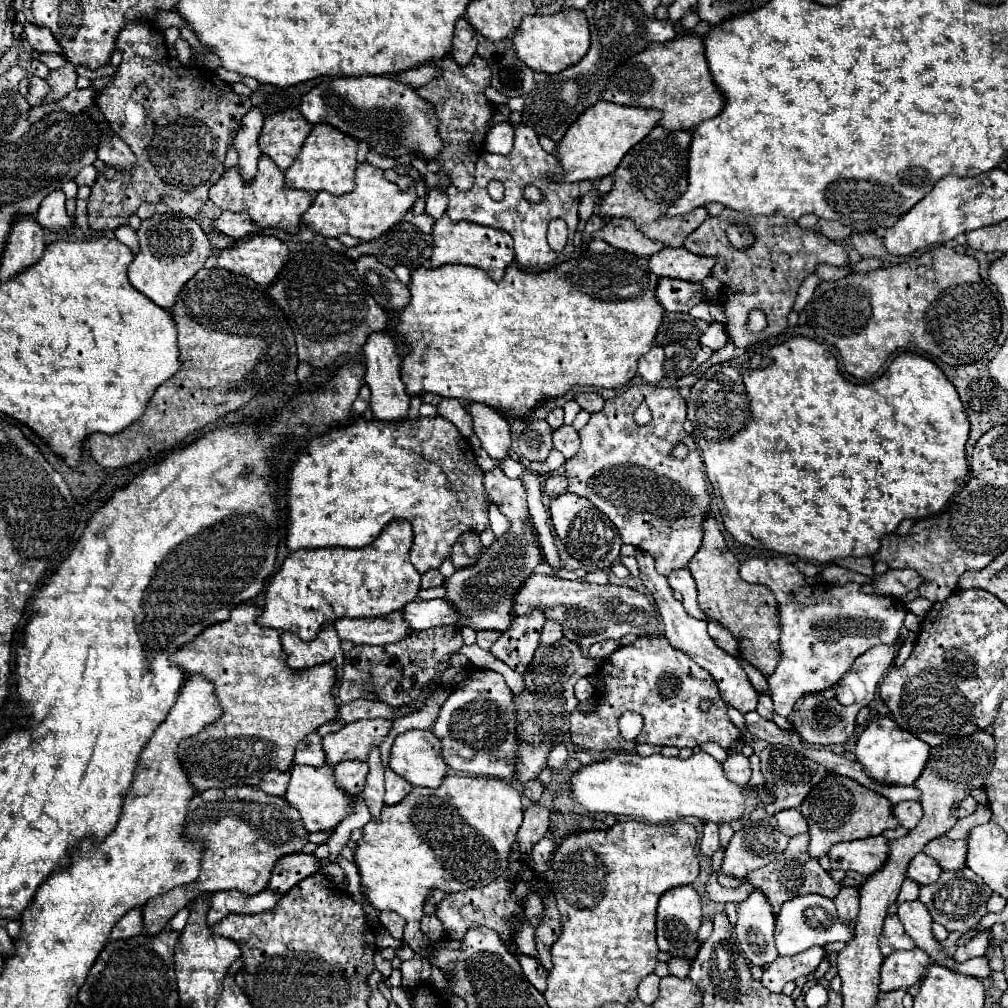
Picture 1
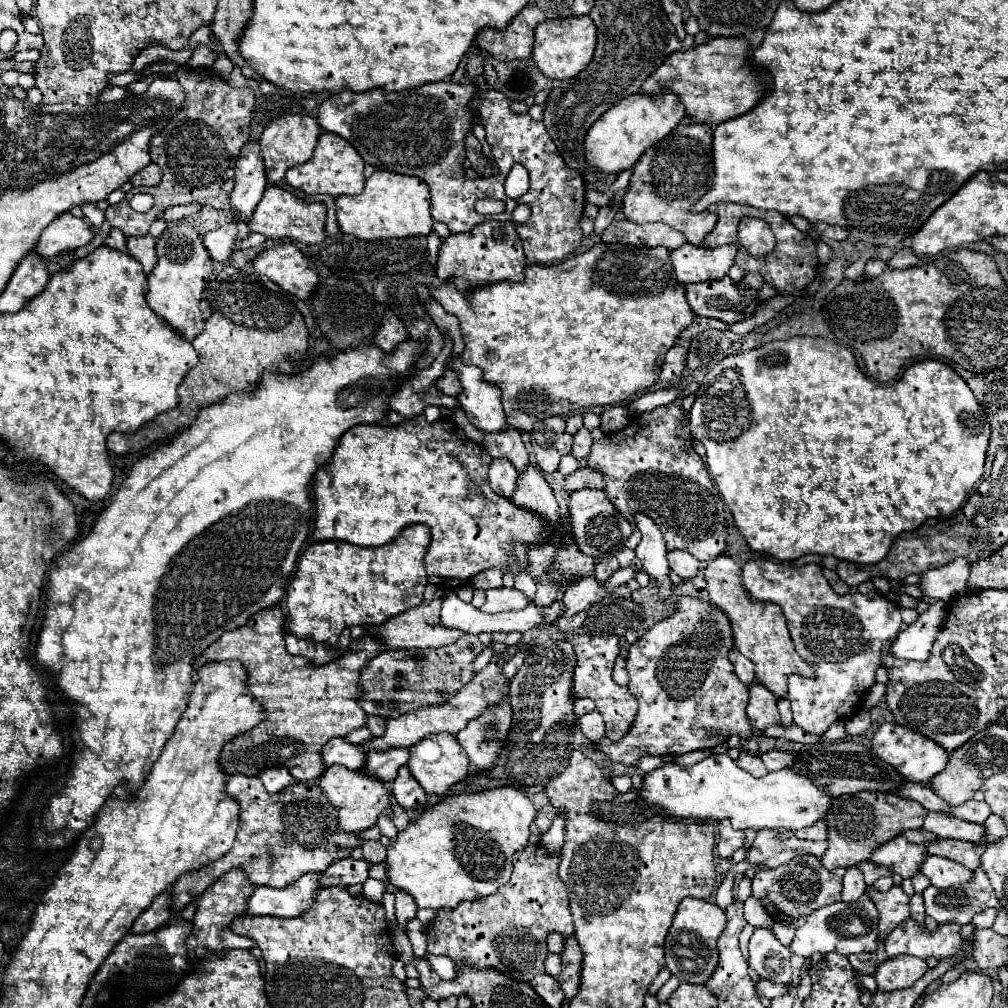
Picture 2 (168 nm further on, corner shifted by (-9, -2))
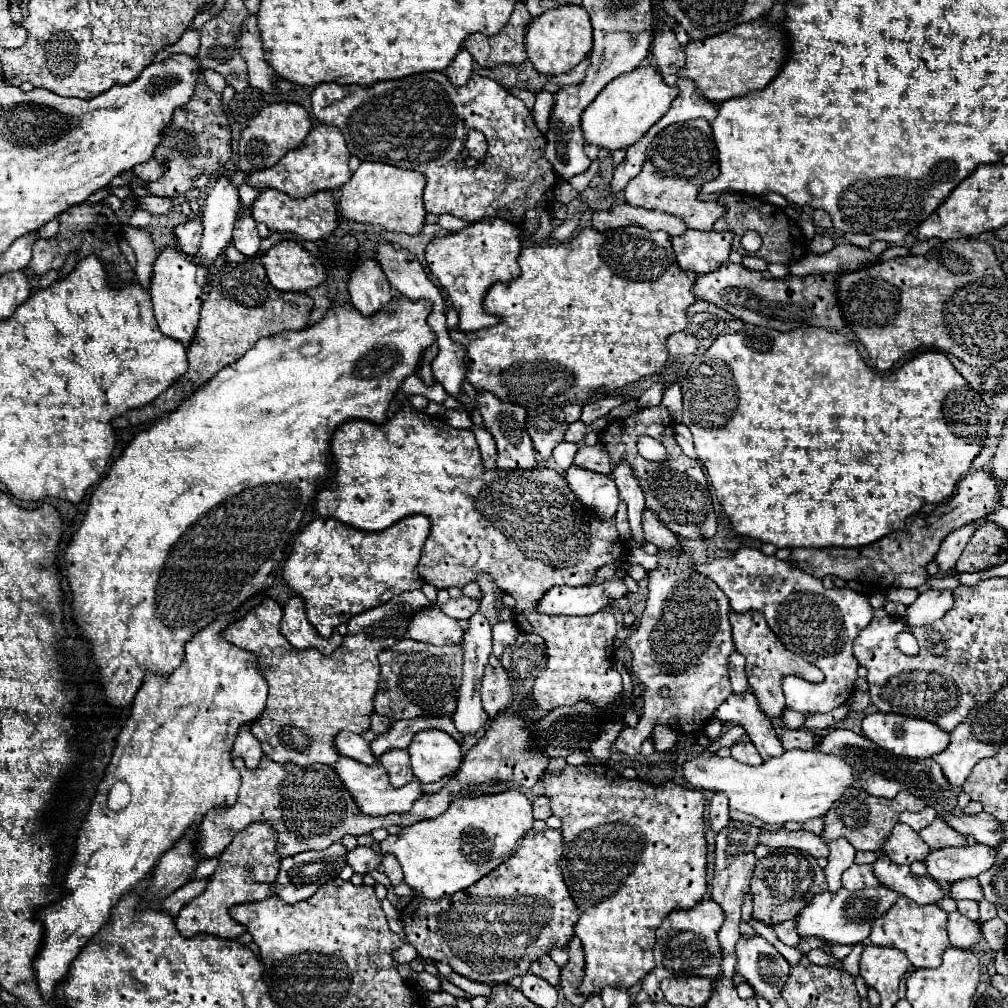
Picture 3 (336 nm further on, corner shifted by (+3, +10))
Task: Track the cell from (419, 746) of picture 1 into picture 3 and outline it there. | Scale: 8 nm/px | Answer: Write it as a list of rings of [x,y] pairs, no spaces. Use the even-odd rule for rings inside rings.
[[[442,730],[418,732],[410,746],[410,768],[420,782],[438,782],[456,772],[462,762],[460,744]]]

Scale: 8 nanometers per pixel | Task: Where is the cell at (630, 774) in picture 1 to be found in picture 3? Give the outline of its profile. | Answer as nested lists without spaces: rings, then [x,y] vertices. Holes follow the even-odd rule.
[[[786,750],[782,756],[770,758],[760,766],[744,766],[734,758],[720,758],[716,754],[700,754],[682,764],[682,774],[694,790],[722,792],[730,800],[732,810],[740,810],[760,818],[766,824],[784,824],[784,822],[806,822],[816,816],[824,816],[832,802],[838,800],[846,788],[854,786],[854,770],[850,764],[844,764],[838,756],[828,756],[818,750]]]

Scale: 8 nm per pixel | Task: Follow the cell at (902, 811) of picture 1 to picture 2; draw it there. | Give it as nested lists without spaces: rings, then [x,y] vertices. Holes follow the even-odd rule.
[[[928,812],[926,820],[924,820],[924,828],[934,832],[938,838],[956,838],[956,840],[966,840],[966,842],[974,842],[974,844],[986,842],[984,826],[964,822],[960,818],[944,814],[944,812]]]

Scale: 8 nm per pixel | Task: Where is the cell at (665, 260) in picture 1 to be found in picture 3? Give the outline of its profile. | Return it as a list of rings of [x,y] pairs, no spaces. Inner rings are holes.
[[[686,230],[672,238],[672,248],[682,270],[706,274],[714,272],[728,260],[732,238],[734,232]]]

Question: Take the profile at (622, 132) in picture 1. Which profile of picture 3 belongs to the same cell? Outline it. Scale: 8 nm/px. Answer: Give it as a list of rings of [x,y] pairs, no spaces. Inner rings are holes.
[[[652,66],[636,68],[636,72],[628,72],[624,76],[618,76],[584,110],[582,124],[580,124],[584,140],[588,144],[594,144],[598,148],[606,148],[610,152],[626,150],[628,146],[638,142],[670,110],[676,96],[678,96],[678,88],[668,86],[662,80],[662,74]]]

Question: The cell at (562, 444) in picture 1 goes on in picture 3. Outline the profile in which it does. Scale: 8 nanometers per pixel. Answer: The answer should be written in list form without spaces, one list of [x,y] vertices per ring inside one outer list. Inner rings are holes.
[[[572,422],[570,426],[568,426],[568,432],[566,432],[566,442],[582,442],[584,440],[584,436],[586,436],[586,432],[588,432],[588,426],[586,424],[582,424],[582,422]]]

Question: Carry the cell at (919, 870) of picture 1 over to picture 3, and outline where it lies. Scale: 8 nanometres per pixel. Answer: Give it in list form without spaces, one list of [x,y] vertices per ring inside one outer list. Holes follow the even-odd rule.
[[[966,846],[966,848],[944,848],[930,850],[926,856],[926,872],[934,880],[956,882],[962,878],[972,878],[982,874],[994,864],[994,848],[990,846]]]

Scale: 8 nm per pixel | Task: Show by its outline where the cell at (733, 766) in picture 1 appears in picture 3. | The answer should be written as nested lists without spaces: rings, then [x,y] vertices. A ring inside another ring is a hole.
[[[736,742],[730,746],[730,752],[732,752],[732,758],[742,762],[742,764],[748,764],[748,766],[762,764],[762,756],[758,754],[758,750],[752,742]]]

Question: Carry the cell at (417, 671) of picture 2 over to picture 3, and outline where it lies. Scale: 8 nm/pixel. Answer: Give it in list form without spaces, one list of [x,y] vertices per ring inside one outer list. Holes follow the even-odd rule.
[[[402,638],[392,648],[378,654],[380,660],[380,682],[374,696],[374,712],[390,720],[416,718],[416,716],[440,716],[456,710],[456,698],[462,682],[462,644],[446,644],[436,656],[428,658],[424,652],[426,644]],[[440,660],[440,662],[426,662]]]

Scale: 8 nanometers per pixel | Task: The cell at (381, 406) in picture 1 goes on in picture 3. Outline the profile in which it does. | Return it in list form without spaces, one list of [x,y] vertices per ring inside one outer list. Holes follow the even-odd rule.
[[[364,260],[348,280],[350,300],[362,316],[374,316],[394,296],[388,278],[376,260]]]

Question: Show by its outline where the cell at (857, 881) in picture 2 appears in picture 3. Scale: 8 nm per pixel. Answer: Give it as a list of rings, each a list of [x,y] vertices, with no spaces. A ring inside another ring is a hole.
[[[836,840],[836,844],[830,844],[828,866],[824,868],[830,892],[834,892],[842,886],[840,878],[842,878],[844,870],[854,864],[854,854],[856,854],[856,850],[848,844],[848,840]]]

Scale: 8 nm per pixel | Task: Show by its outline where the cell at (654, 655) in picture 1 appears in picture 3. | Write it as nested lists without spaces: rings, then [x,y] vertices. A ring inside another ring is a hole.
[[[660,554],[660,568],[650,572],[648,580],[648,600],[646,610],[640,622],[630,630],[626,638],[626,646],[632,652],[630,674],[644,688],[642,694],[642,714],[636,726],[624,726],[614,746],[620,754],[628,754],[628,758],[636,758],[640,746],[646,738],[652,736],[656,726],[668,726],[678,734],[698,734],[712,720],[716,708],[732,694],[728,680],[728,656],[734,652],[734,642],[730,634],[730,604],[724,592],[716,588],[712,580],[698,574],[692,566],[694,562],[686,554]]]

